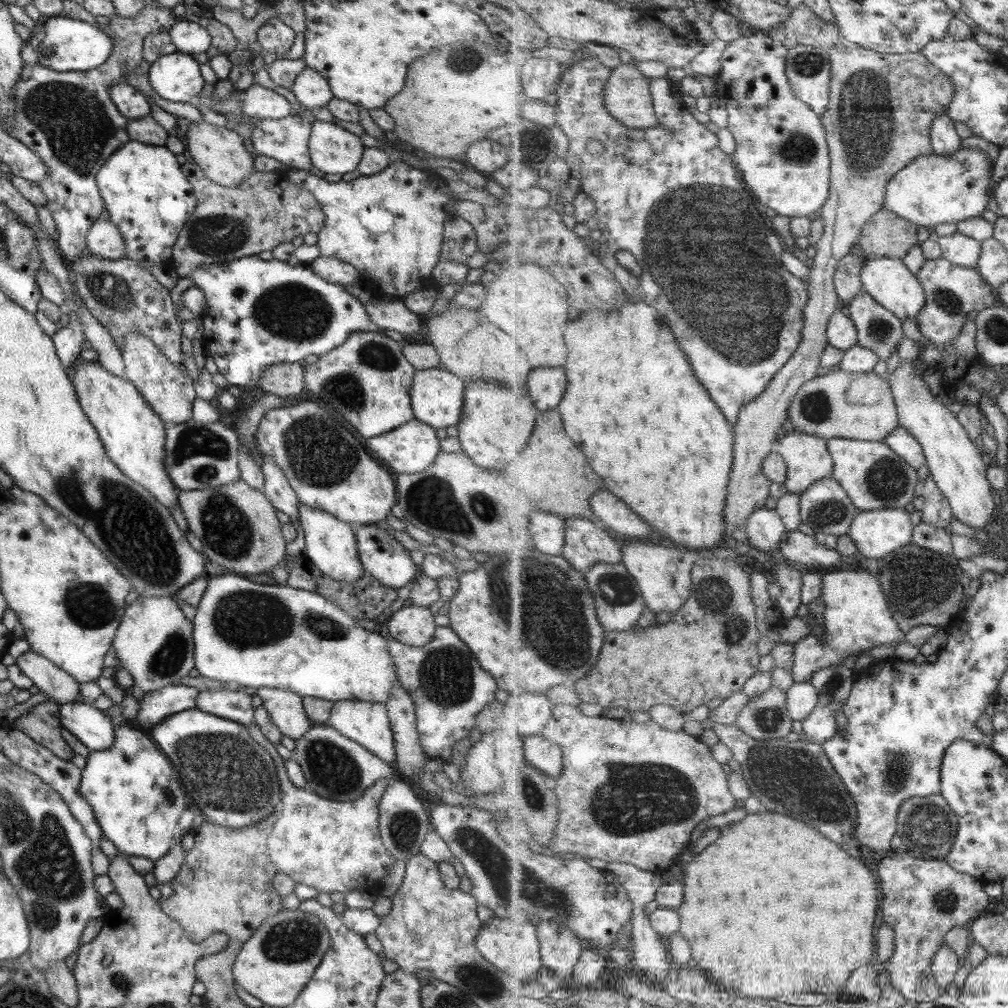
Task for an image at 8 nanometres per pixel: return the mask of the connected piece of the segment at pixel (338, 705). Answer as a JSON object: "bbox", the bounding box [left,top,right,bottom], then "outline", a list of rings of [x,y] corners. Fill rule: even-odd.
{"bbox":[328,701,396,766],"outline":[[[339,701],[332,703],[328,716],[328,726],[333,727],[341,736],[360,744],[365,750],[372,752],[385,764],[394,766],[396,752],[394,740],[390,729],[390,722],[386,715],[386,706],[376,702],[365,701]]]}

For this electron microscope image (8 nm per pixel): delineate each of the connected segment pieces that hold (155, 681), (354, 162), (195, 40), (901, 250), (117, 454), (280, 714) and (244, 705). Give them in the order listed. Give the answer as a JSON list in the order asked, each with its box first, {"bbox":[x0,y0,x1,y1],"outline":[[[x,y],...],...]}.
[{"bbox":[112,596,194,692],"outline":[[[138,596],[126,605],[112,640],[118,662],[133,680],[132,686],[145,692],[153,692],[167,685],[177,685],[194,667],[192,622],[169,597]]]},{"bbox":[308,121,364,174],"outline":[[[313,121],[310,124],[308,153],[311,164],[323,174],[345,174],[355,170],[360,161],[364,146],[357,135],[333,122]]]},{"bbox":[168,21,209,54],"outline":[[[177,21],[168,28],[168,35],[180,53],[192,54],[204,52],[209,48],[209,34],[193,21]]]},{"bbox":[860,208,918,259],"outline":[[[883,208],[864,226],[860,254],[869,259],[905,258],[918,244],[917,228],[918,224]]]},{"bbox":[70,357,178,508],"outline":[[[80,357],[73,362],[70,380],[83,415],[94,426],[105,454],[117,470],[149,491],[165,508],[178,506],[174,486],[165,475],[162,461],[165,440],[162,420],[145,403],[135,386],[105,372],[97,361],[85,362]]]},{"bbox":[255,687,312,740],"outline":[[[261,687],[255,695],[262,700],[261,706],[268,712],[271,722],[283,736],[295,740],[312,726],[302,707],[302,697],[292,692]]]},{"bbox":[196,688,254,726],"outline":[[[225,688],[221,690],[201,690],[196,696],[196,706],[203,712],[232,720],[234,723],[249,726],[254,717],[254,708],[251,705],[251,696]]]}]

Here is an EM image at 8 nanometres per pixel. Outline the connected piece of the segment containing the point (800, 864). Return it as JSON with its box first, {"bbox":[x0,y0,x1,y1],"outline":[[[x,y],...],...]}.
{"bbox":[677,809,881,999],"outline":[[[760,809],[756,813],[747,814],[741,821],[720,831],[719,839],[701,854],[689,852],[681,857],[680,864],[683,870],[683,882],[685,882],[685,884],[681,883],[681,886],[685,886],[685,900],[683,904],[678,905],[677,909],[681,915],[680,931],[687,940],[691,938],[693,958],[695,958],[693,965],[697,962],[699,969],[706,971],[718,983],[722,991],[732,992],[734,995],[747,995],[750,999],[777,999],[780,996],[801,993],[837,994],[847,984],[853,970],[869,964],[875,956],[873,932],[875,932],[879,892],[881,892],[880,882],[875,884],[875,878],[873,878],[875,874],[871,874],[863,862],[851,858],[843,848],[839,848],[839,844],[821,836],[817,828],[779,812]]]}

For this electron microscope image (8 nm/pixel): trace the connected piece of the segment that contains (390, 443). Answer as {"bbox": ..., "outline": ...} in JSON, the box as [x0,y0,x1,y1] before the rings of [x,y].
{"bbox":[365,418,440,476],"outline":[[[414,418],[381,436],[369,438],[365,444],[367,444],[367,450],[377,460],[381,460],[381,465],[393,476],[401,475],[403,472],[407,472],[407,474],[422,472],[433,464],[433,459],[440,449],[439,441],[435,437],[435,429]]]}

